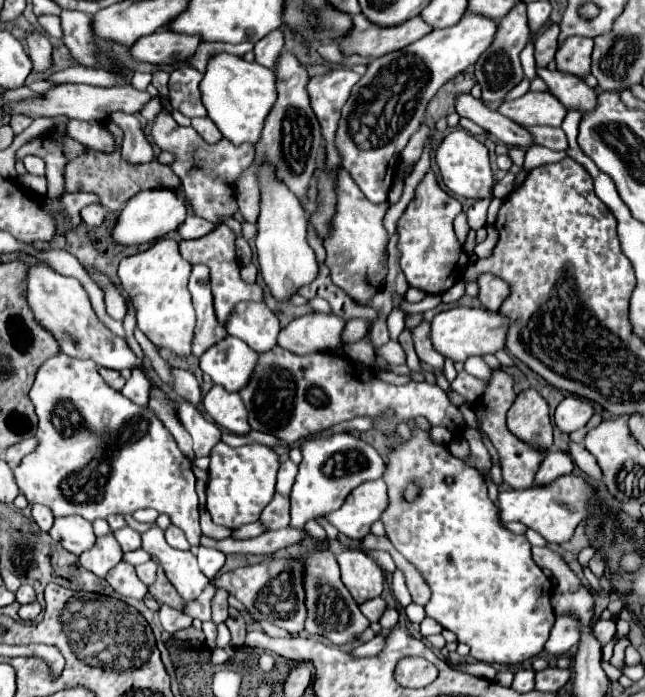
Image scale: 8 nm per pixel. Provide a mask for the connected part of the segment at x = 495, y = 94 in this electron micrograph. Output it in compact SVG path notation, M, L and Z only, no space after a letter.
M518 2L510 10L510 14L506 14L498 22L498 32L496 32L490 48L474 64L474 76L476 76L476 82L482 86L482 100L484 102L502 102L504 96L508 94L508 90L512 90L522 80L524 74L522 74L518 56L520 56L522 48L528 44L530 36L532 36L532 30L530 30L528 18L526 18L526 4Z

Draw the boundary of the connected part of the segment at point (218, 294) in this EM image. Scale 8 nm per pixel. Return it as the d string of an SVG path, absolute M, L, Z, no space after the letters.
M216 224L216 228L212 232L208 232L204 238L196 238L196 240L186 240L180 242L180 254L192 262L192 264L204 264L210 268L210 282L212 282L212 296L214 296L214 310L216 310L216 318L218 322L224 326L228 316L232 314L232 310L240 304L240 302L262 302L264 300L264 292L260 284L246 284L240 278L240 262L236 258L236 236L234 232L224 226L224 224Z

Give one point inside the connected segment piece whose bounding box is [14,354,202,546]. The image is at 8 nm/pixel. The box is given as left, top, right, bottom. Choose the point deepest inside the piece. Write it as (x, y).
(98, 454)

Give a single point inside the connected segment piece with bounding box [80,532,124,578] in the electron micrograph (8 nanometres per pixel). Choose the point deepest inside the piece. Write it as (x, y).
(105, 554)

